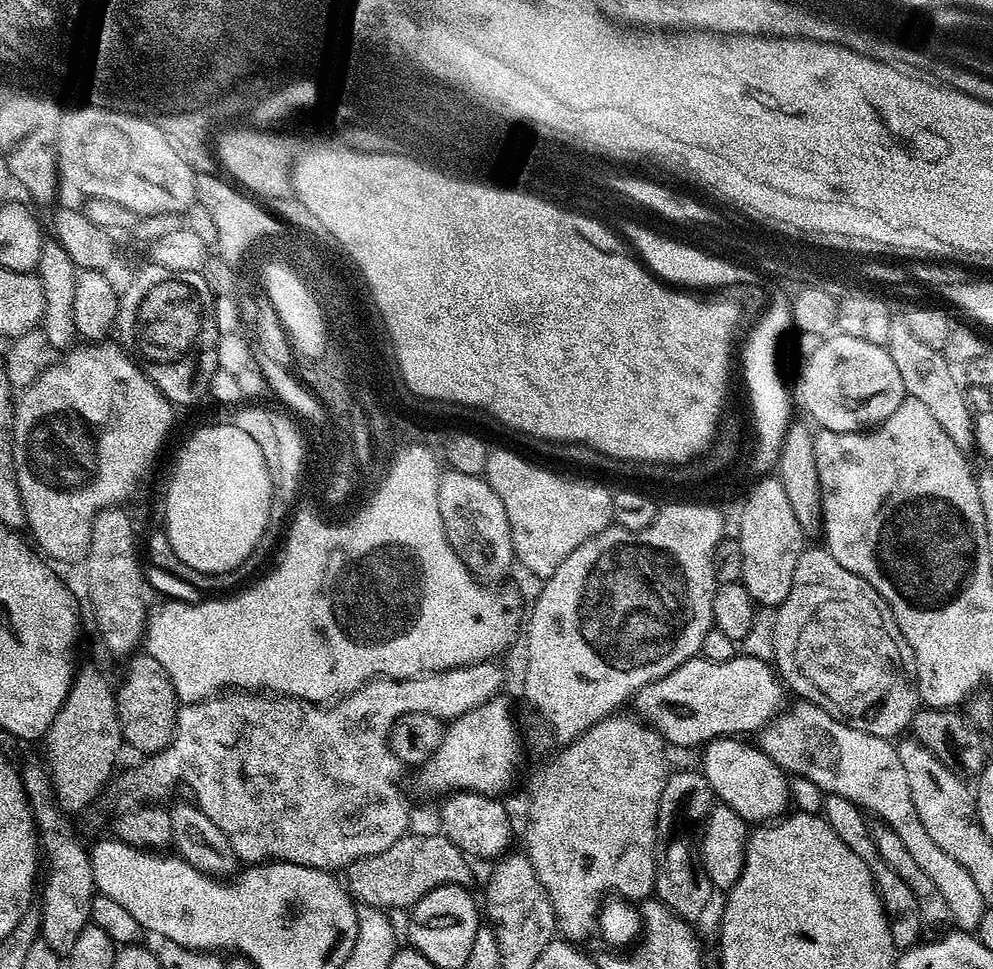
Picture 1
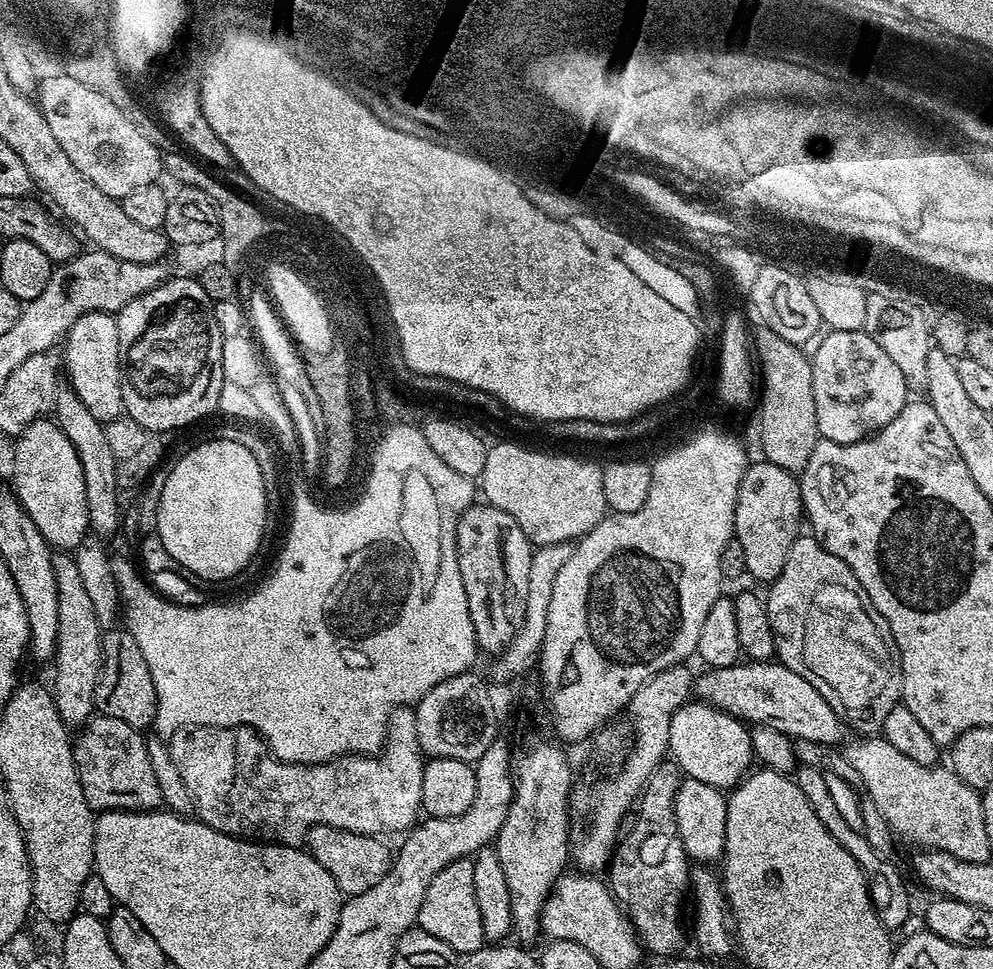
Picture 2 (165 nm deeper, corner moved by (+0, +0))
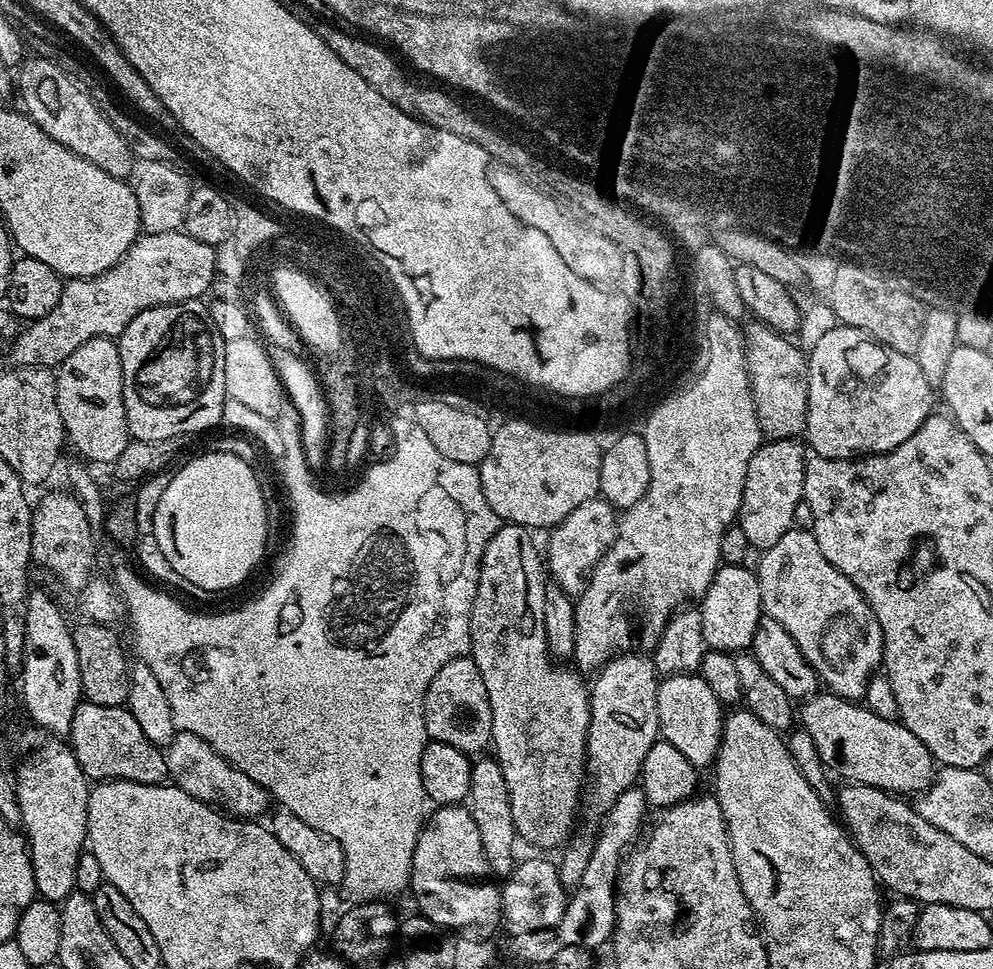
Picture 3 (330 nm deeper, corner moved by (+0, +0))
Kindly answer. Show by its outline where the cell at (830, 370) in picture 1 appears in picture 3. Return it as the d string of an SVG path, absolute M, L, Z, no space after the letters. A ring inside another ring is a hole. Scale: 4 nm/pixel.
M838 326L834 330L829 330L826 335L814 346L806 356L808 361L808 426L806 429L806 440L811 451L818 456L834 458L835 460L847 460L849 458L860 458L865 454L879 454L881 452L892 452L899 444L906 442L926 422L926 418L933 415L932 408L932 388L933 381L920 369L919 359L915 355L908 355L891 348L888 344L873 338L868 332L861 328Z

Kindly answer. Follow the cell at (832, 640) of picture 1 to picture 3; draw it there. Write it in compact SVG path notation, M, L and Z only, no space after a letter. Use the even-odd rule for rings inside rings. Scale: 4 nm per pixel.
M793 526L774 546L763 549L760 565L755 565L754 571L760 583L760 602L763 615L774 618L774 622L782 625L782 630L798 642L798 650L802 650L802 658L810 662L816 671L816 679L834 696L853 702L864 698L868 693L868 683L877 675L878 669L884 663L884 635L882 626L874 614L874 610L866 602L866 598L818 550L816 535L811 530Z

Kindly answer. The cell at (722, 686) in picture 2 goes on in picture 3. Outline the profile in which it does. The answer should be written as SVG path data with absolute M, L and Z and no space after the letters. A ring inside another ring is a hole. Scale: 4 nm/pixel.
M827 690L817 691L801 704L804 705L798 708L799 723L808 731L810 738L814 738L814 746L818 746L818 754L824 759L825 765L833 773L841 772L845 776L845 781L883 788L893 794L906 794L904 792L919 794L932 784L934 779L932 756L923 742L914 738L914 734L910 734L910 730L903 724L895 720L878 718L878 714L871 712L863 703L844 700Z

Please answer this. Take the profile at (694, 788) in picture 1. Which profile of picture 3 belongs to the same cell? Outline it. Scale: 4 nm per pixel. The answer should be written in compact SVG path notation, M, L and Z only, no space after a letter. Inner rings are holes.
M633 786L618 794L614 806L610 806L610 810L601 819L598 835L594 840L594 854L590 854L586 874L582 874L579 888L571 893L568 909L562 914L560 923L560 936L564 936L564 940L573 940L574 946L588 948L599 940L607 941L611 937L616 923L616 894L622 867L620 859L623 858L628 844L635 842L647 812L650 812L650 805L644 797L643 788Z

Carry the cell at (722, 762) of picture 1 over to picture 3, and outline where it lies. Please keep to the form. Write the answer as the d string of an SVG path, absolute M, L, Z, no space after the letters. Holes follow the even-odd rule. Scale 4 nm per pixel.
M681 674L663 677L656 693L661 737L682 750L690 763L697 766L711 765L720 749L725 717L720 699L714 694L714 690L706 686L699 674Z

